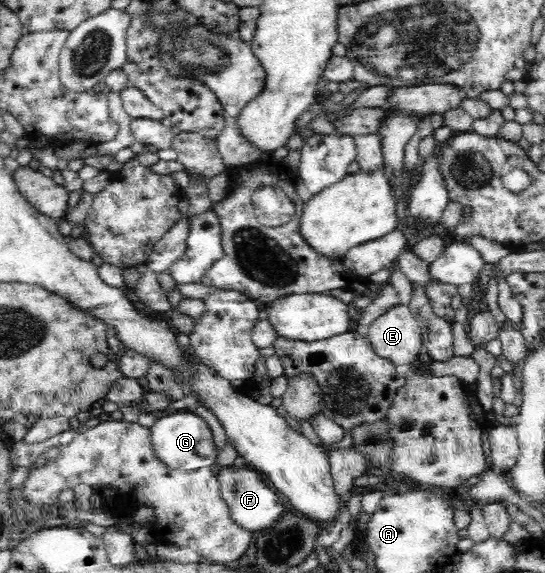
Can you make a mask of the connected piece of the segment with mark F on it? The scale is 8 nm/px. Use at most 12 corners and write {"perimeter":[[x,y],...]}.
{"perimeter":[[213,465],[230,518],[250,532],[289,510],[260,472]]}

